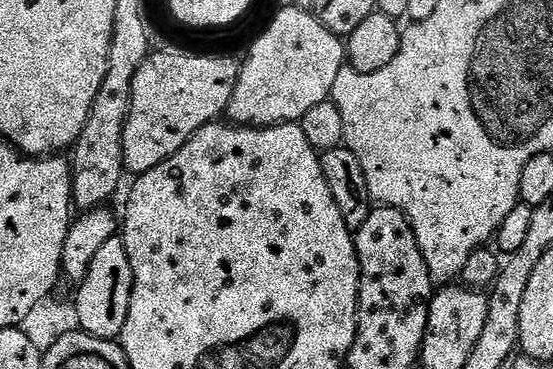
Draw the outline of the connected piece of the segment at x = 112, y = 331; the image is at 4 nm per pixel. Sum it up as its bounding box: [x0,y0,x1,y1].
[73,237,133,339]

